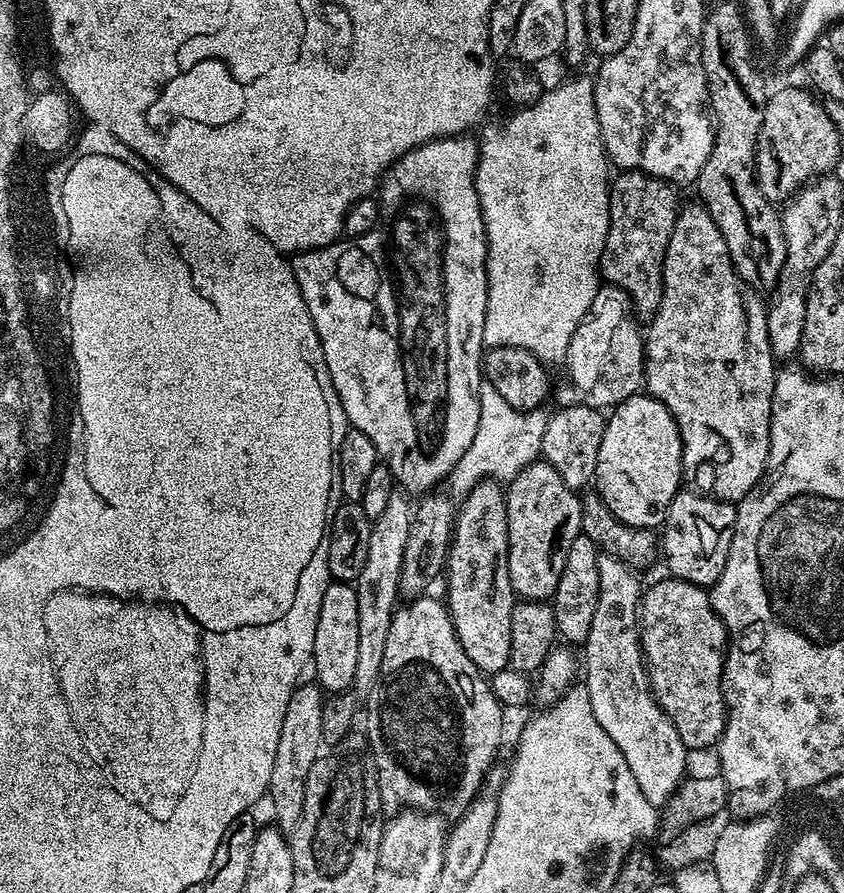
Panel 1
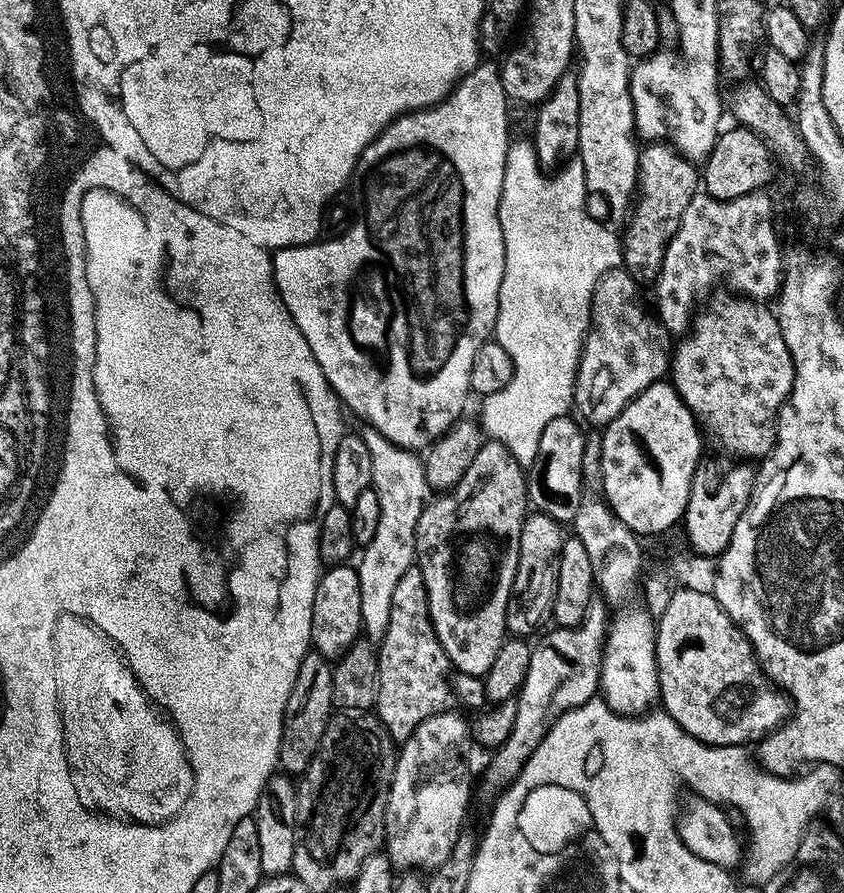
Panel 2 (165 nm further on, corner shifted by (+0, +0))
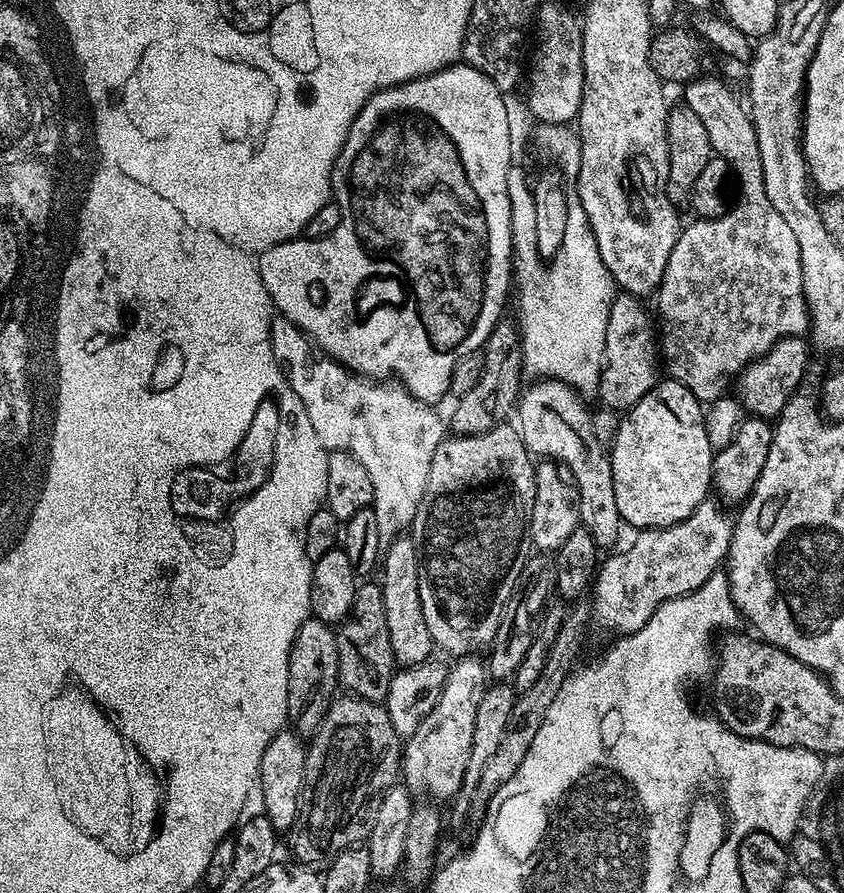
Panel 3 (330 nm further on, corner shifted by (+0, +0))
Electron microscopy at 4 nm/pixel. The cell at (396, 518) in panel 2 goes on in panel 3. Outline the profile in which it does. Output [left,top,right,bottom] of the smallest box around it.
[270,319,446,550]

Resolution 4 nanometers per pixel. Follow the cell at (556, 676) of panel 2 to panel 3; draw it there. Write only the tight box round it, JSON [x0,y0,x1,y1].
[591,499,733,634]

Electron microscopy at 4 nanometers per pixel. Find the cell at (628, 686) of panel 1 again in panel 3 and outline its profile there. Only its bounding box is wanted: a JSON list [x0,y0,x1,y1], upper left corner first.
[518,378,622,549]

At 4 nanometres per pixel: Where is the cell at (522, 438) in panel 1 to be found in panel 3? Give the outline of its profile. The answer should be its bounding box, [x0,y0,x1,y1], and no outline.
[508,166,614,398]

